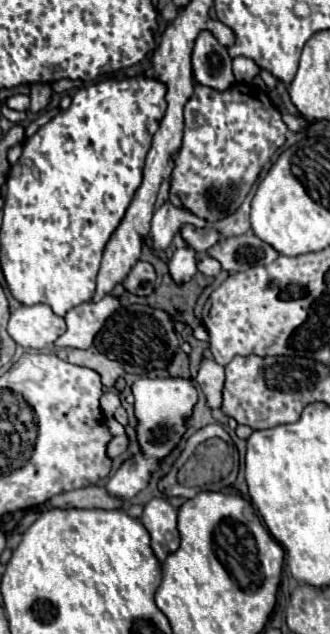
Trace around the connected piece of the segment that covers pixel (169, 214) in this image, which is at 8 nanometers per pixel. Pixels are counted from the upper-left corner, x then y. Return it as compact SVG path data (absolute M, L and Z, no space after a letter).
M170 201L164 203L152 217L152 229L150 229L150 237L154 243L154 249L166 249L172 243L172 237L182 229L182 225L196 225L196 227L204 227L206 221L200 217L194 217L194 213L190 213L184 207L176 207Z

